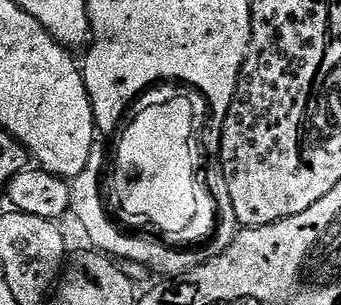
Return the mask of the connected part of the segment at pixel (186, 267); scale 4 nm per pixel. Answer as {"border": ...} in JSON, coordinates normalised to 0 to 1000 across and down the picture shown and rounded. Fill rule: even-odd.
{"border":[[[282,466],[264,495],[258,544],[232,577],[214,580],[205,620],[205,675],[211,708],[240,731],[246,757],[264,770],[264,787],[279,816],[320,833],[326,843],[349,846],[361,839],[370,852],[384,852],[393,866],[431,866],[440,879],[455,879],[475,898],[531,898],[572,879],[578,866],[595,862],[598,839],[581,826],[519,826],[519,810],[478,793],[472,784],[425,787],[416,774],[378,774],[370,761],[355,761],[340,738],[323,725],[323,708],[311,698],[311,682],[299,672],[299,534],[311,525],[311,498],[299,489],[299,472]]]}

